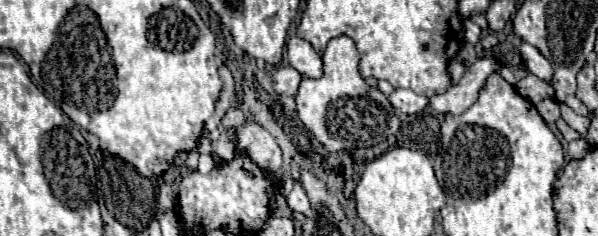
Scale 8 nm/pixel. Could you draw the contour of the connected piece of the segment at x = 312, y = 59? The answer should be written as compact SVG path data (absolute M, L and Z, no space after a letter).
M294 36L286 44L288 62L306 78L320 78L322 72L322 56L308 44L306 40Z

